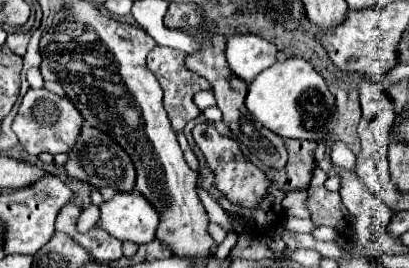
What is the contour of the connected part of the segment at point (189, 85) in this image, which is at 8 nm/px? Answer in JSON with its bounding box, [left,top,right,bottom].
[147,47,211,131]

